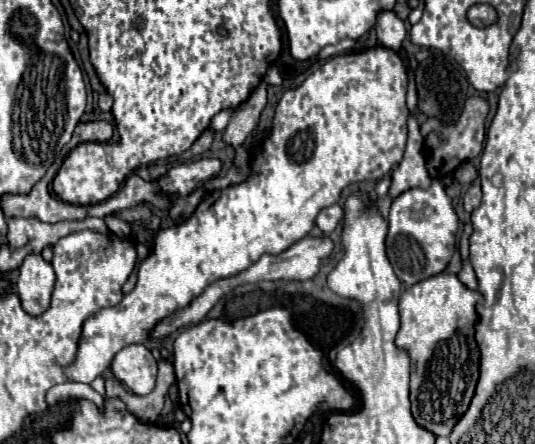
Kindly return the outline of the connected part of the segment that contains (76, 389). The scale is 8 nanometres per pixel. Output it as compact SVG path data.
M64 382L64 384L58 384L54 388L48 390L48 404L56 404L60 400L68 400L68 398L86 398L86 400L92 400L100 412L104 412L104 402L106 398L100 396L96 390L92 390L90 384L74 384L74 382Z

